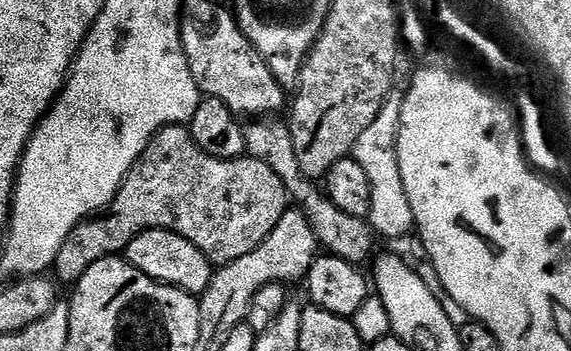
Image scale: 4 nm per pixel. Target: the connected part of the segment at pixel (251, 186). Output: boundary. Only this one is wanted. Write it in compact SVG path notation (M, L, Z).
M186 126L163 127L149 141L106 212L83 220L69 233L55 258L53 275L60 284L74 285L89 265L110 255L122 256L133 237L153 229L177 233L193 241L212 265L226 265L260 247L288 209L285 185L265 161L214 159L195 144Z

